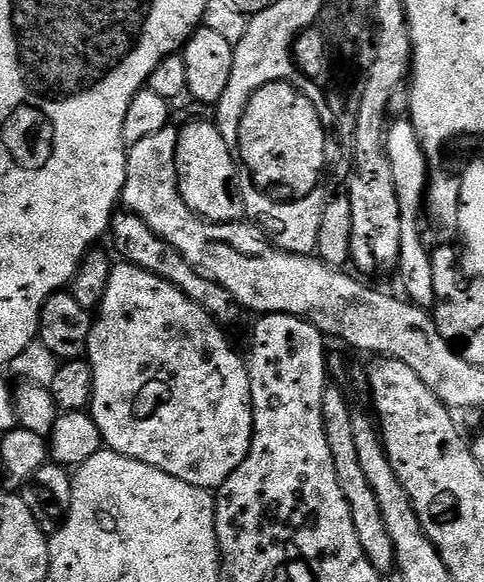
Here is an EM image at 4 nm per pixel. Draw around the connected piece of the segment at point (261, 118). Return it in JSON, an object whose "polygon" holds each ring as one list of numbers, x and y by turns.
{"polygon":[[275,81,265,84,254,93,238,127,238,158,254,181,263,191,279,201,301,199,320,186,323,169,326,170,326,124,319,117,314,102,300,88,290,82]]}

